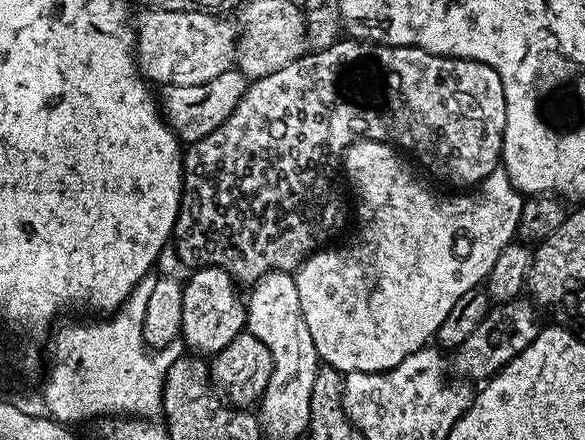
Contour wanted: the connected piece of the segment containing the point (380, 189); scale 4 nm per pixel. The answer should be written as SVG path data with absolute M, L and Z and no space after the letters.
M361 138L359 142L345 153L342 171L343 174L344 171L348 174L348 179L360 198L360 204L356 207L356 219L360 222L360 240L353 247L344 247L341 251L321 249L305 259L295 272L298 301L302 301L302 317L306 317L306 329L310 329L310 337L314 337L314 349L319 362L341 373L389 371L406 361L406 357L429 346L437 329L458 299L464 293L479 288L487 280L490 269L494 269L494 261L498 261L498 253L502 253L502 249L506 249L506 245L517 238L518 217L522 217L522 205L525 200L525 196L516 190L516 186L508 180L507 173L502 169L491 171L475 189L467 193L452 193L449 199L444 195L435 195L426 184L416 180L415 173L400 160L401 152L395 146L365 138Z

